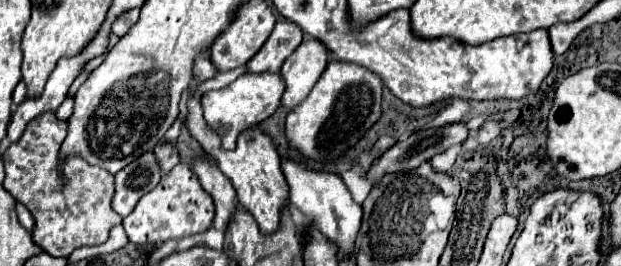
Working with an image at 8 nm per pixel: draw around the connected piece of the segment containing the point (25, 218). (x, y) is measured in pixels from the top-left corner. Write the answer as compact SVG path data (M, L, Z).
M16 203L16 213L18 213L18 221L22 223L22 227L26 231L34 231L34 217L26 211L26 207L22 207L22 203Z

